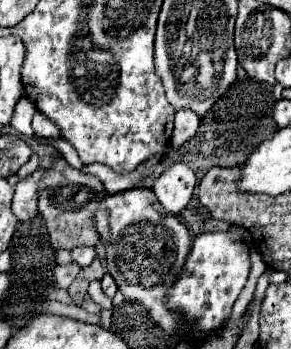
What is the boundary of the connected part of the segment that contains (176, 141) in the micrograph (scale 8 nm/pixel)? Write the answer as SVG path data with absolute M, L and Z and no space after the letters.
M177 111L175 113L175 129L173 129L173 135L171 135L171 145L173 149L181 147L183 143L187 143L195 133L197 133L197 127L199 127L199 117L193 113L193 111Z

